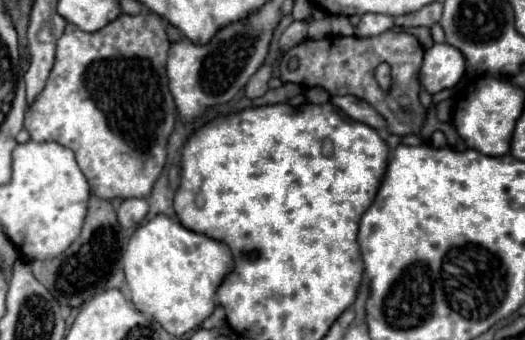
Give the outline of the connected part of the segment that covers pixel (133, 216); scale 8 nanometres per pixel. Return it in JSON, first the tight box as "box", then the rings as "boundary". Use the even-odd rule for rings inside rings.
{"box":[117,198,149,228],"boundary":[[[129,198],[129,200],[123,200],[121,208],[117,210],[117,220],[121,224],[121,228],[135,228],[147,214],[149,210],[149,204],[145,198]]]}

